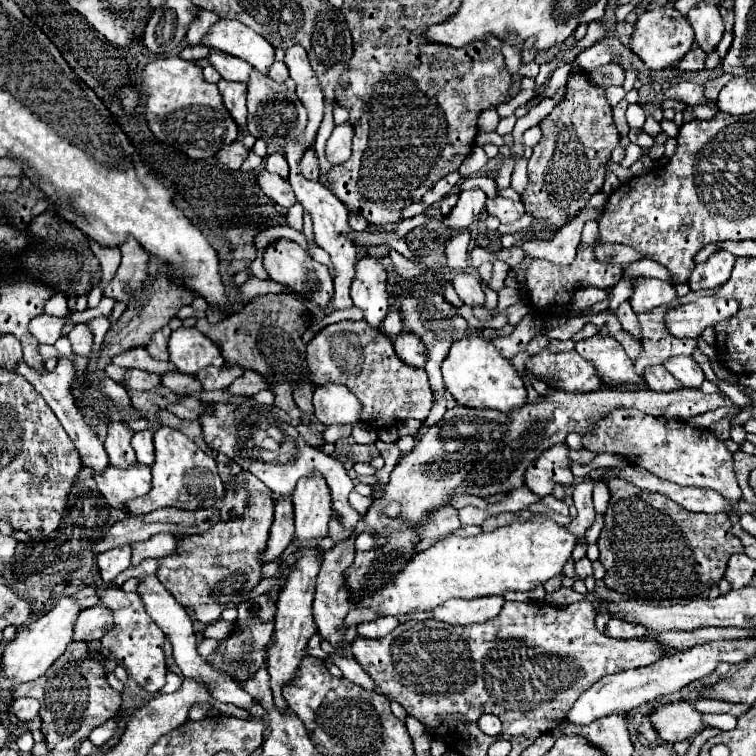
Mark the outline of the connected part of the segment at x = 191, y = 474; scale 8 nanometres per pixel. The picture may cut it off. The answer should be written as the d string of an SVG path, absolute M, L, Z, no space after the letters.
M160 427L154 433L154 447L156 461L152 465L152 489L148 495L128 501L128 515L146 515L164 507L178 507L188 511L204 509L212 507L220 497L224 497L224 485L220 481L216 461L200 451L188 437L184 437L184 433L170 427Z

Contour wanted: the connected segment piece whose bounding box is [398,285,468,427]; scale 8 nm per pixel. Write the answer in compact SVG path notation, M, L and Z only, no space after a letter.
M410 285L408 291L398 297L398 301L400 301L402 317L404 317L404 327L410 333L416 333L418 337L422 337L422 341L428 345L426 371L428 371L428 377L430 377L430 387L434 391L434 407L430 409L430 415L424 421L424 427L432 427L444 417L444 413L448 409L448 391L446 391L446 385L442 383L440 363L444 361L444 357L446 357L450 345L456 341L456 337L460 339L460 337L464 337L468 333L468 323L466 323L466 319L458 317L456 309L450 303L446 303L444 297L436 295L428 285L416 285L416 287Z

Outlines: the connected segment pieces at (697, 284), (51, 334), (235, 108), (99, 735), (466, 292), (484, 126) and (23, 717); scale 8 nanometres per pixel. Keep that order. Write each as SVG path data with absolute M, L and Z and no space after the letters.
M716 251L706 263L696 265L688 285L690 291L700 291L700 289L714 289L718 285L722 285L724 281L728 281L732 267L734 267L736 257L728 251Z
M40 315L30 321L30 331L32 335L46 345L54 345L62 337L66 317L52 317L52 315Z
M220 79L218 89L222 93L226 109L232 113L232 117L236 119L236 123L244 131L246 129L246 85Z
M114 715L112 719L108 719L104 725L96 727L96 729L90 733L90 741L92 741L94 745L102 745L102 743L106 743L108 739L112 739L112 735L114 735L114 731L116 731L116 723L118 723L118 715Z
M456 273L456 277L452 277L452 285L456 289L456 293L460 295L460 299L474 307L486 307L486 297L482 291L482 283L478 277L472 277L470 273Z
M486 109L484 113L480 113L480 119L478 119L478 131L480 131L480 133L496 131L498 121L500 121L500 117L498 117L496 109Z
M22 697L22 699L14 699L12 703L12 713L16 715L16 719L20 721L30 721L38 715L38 709L40 709L40 703L36 699L30 699L30 697Z

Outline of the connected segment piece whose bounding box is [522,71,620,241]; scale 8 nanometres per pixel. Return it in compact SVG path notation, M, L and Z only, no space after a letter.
M580 71L568 79L566 87L564 101L540 123L544 135L528 159L528 185L522 193L522 203L534 221L544 221L548 227L544 231L524 231L522 237L526 241L548 241L548 237L554 237L556 229L566 225L586 207L594 193L602 191L606 163L610 161L610 153L618 147L620 135L612 121L612 107L604 89L592 85Z

